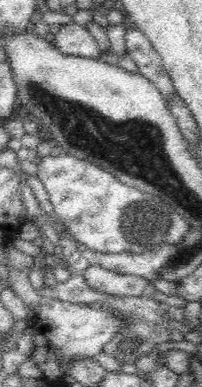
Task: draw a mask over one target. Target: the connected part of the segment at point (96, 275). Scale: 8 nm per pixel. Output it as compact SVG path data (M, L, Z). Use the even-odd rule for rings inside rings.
M89 266L83 272L83 276L90 288L110 296L141 297L151 296L152 293L157 292L150 283L152 279L122 275L100 266Z

